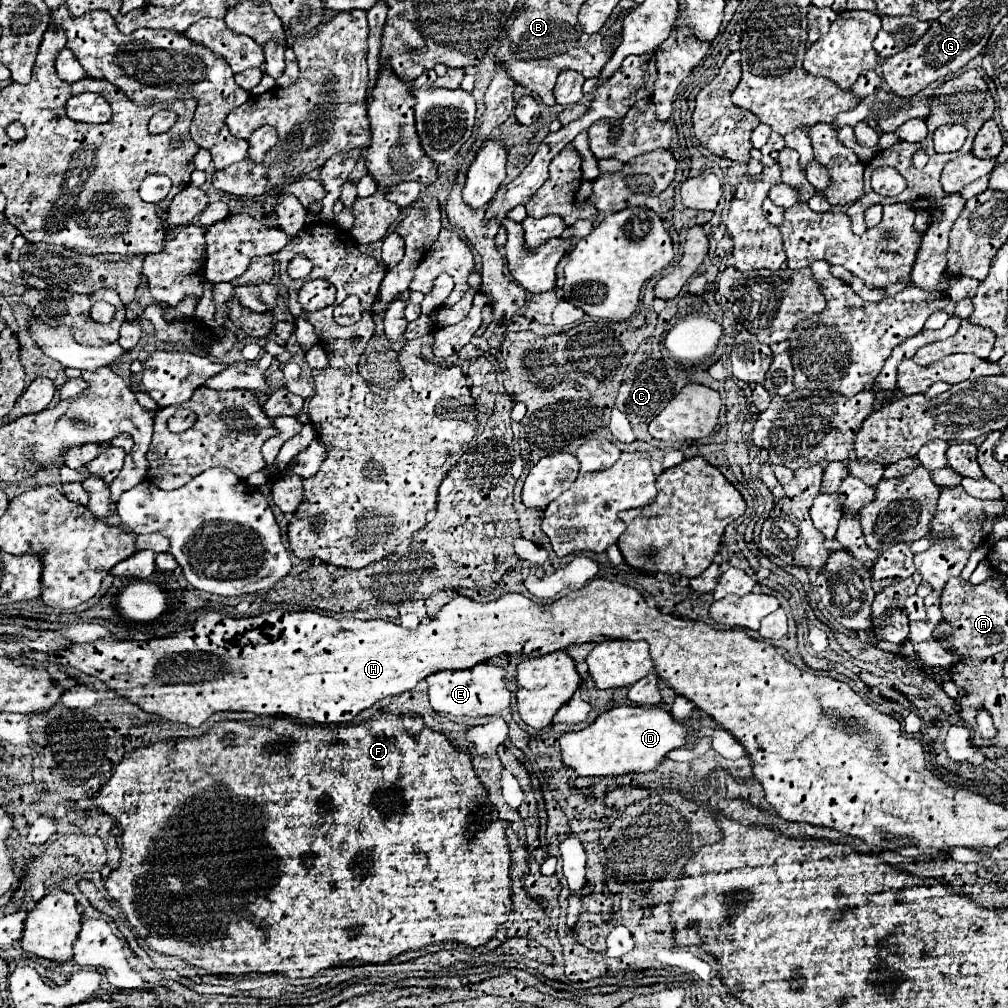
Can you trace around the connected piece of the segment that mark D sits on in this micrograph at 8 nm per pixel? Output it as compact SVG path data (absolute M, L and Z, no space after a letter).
M614 706L602 712L588 728L578 732L566 732L560 738L562 762L576 770L580 776L622 776L630 772L656 770L666 754L674 748L688 744L690 726L674 720L674 716L660 708L644 706Z

